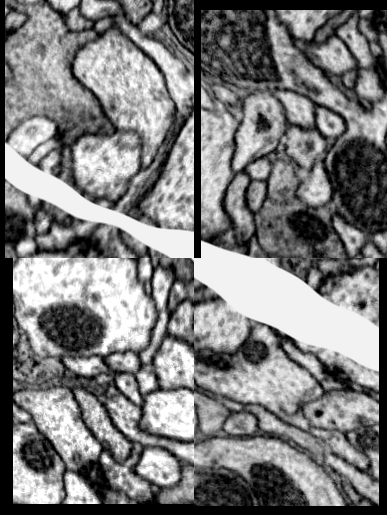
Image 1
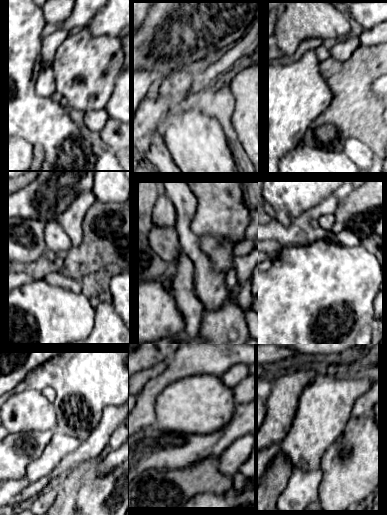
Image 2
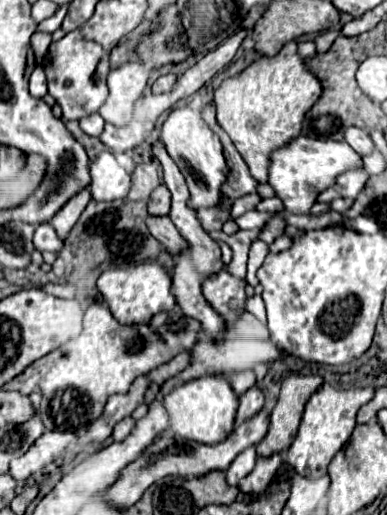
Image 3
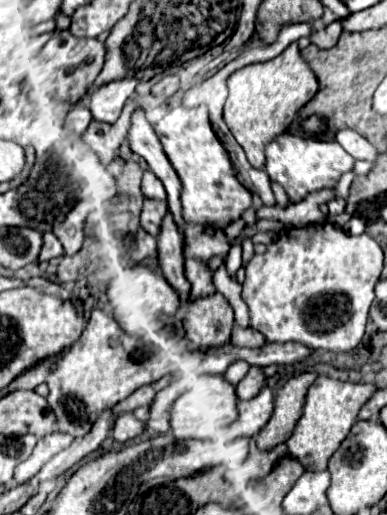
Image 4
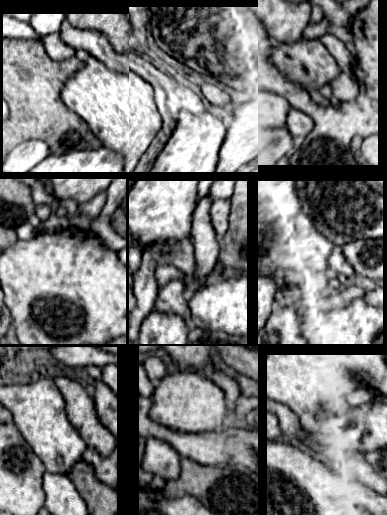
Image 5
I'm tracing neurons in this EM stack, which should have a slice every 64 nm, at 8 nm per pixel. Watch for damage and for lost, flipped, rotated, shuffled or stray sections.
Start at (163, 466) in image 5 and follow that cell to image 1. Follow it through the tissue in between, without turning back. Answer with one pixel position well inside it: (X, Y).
(157, 467)

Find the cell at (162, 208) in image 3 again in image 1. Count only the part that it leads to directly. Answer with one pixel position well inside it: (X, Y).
(256, 170)

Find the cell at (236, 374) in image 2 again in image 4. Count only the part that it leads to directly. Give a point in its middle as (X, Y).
(235, 374)

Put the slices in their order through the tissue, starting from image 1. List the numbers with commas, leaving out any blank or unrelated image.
1, 5, 4, 2, 3

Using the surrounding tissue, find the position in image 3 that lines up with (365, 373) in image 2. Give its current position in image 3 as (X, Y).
(369, 382)

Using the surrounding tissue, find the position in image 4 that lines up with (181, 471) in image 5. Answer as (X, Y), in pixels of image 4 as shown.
(217, 479)

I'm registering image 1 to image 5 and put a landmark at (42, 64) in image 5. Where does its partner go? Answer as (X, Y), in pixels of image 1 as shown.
(61, 39)

